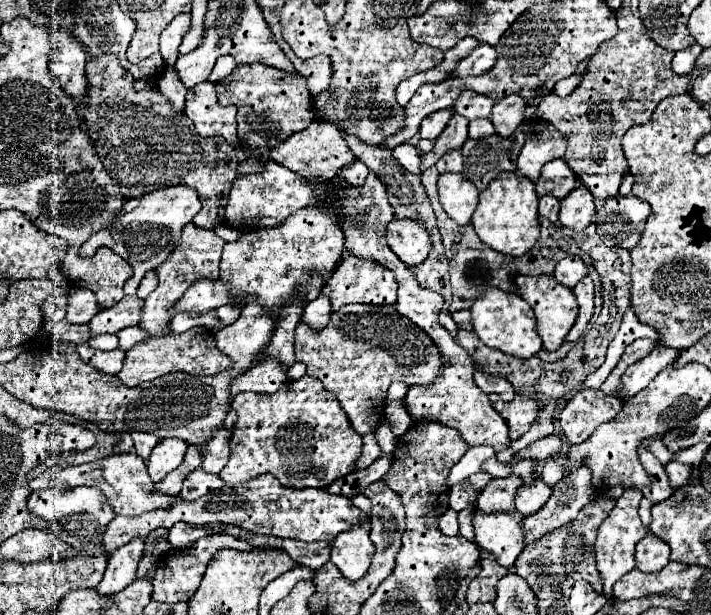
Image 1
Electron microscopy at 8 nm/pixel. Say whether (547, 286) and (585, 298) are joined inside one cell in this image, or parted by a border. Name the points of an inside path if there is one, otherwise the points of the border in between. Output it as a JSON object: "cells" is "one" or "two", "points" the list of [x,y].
{"cells":"two","points":[[573,289],[575,297],[577,298],[579,304],[579,312],[577,316]]}

